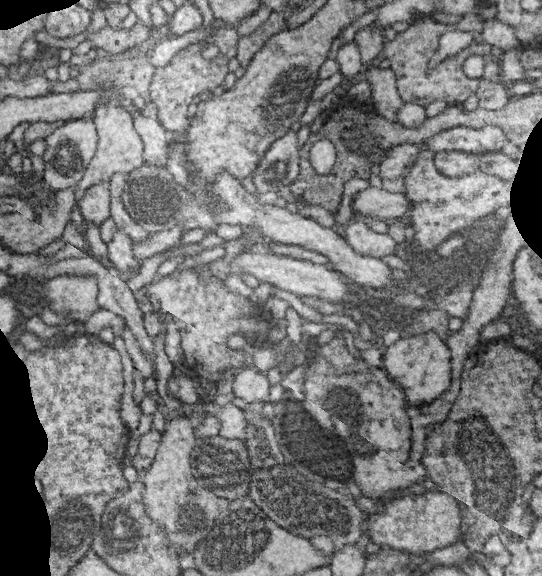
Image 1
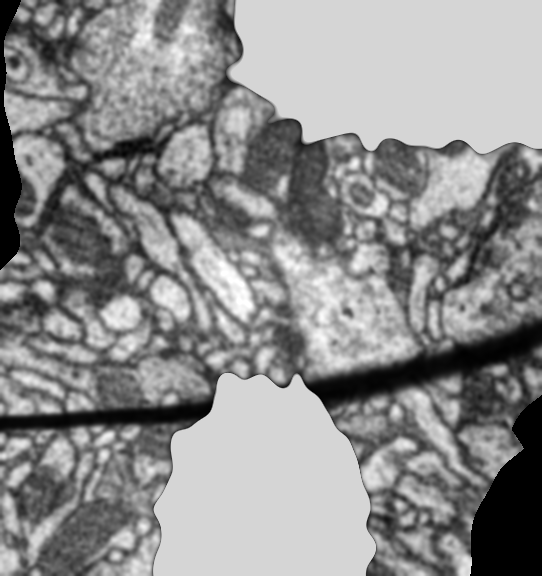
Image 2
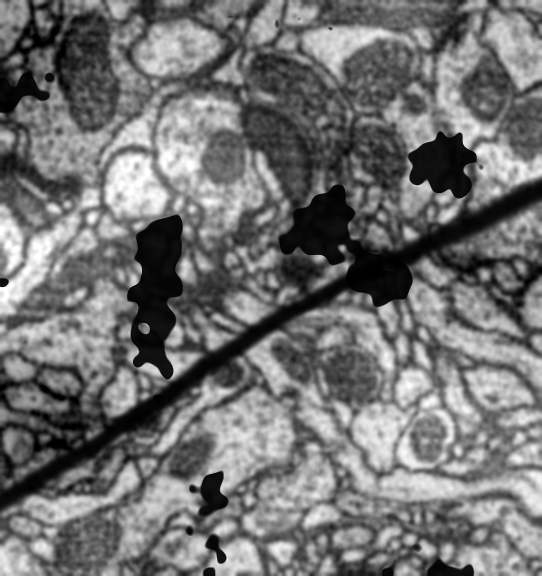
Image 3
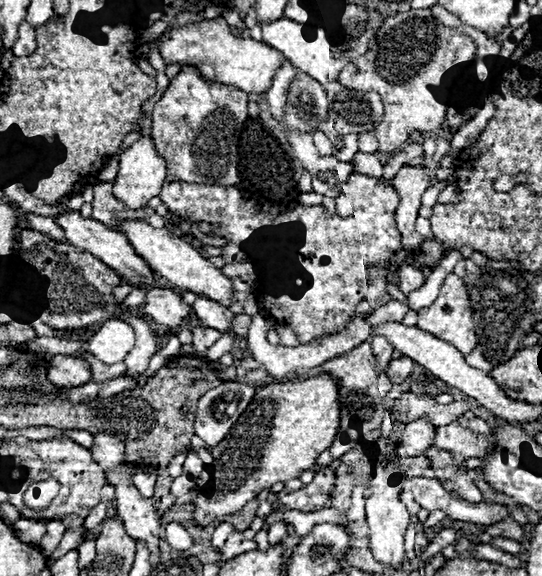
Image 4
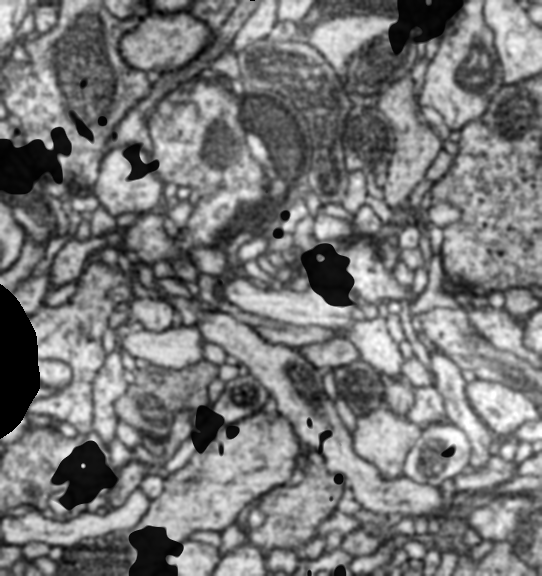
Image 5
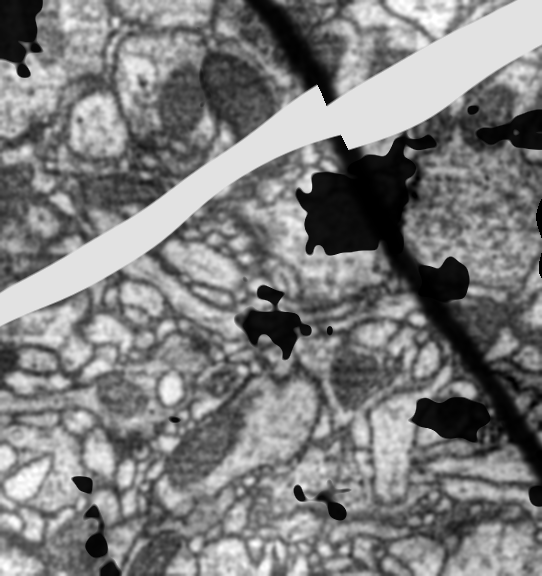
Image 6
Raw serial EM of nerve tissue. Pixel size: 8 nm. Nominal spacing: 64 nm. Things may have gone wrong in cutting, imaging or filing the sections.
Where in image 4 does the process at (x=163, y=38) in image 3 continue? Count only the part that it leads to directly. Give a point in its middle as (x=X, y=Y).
(x=250, y=66)

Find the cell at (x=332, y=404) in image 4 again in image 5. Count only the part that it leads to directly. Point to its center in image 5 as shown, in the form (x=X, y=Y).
(x=110, y=575)

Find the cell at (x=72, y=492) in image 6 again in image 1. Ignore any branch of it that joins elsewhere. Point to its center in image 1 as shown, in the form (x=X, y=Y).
(x=408, y=54)

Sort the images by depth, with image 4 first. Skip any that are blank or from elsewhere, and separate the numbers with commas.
4, 2, 6, 1, 3, 5

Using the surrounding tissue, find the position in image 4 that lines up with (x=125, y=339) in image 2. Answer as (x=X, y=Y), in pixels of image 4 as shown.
(x=127, y=367)

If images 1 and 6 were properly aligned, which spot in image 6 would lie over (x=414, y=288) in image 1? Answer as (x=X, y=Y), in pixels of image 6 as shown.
(x=89, y=214)

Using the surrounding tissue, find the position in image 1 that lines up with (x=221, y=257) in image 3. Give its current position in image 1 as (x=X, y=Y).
(x=327, y=317)

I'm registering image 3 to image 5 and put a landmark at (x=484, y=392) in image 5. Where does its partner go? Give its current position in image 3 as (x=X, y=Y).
(x=475, y=376)

